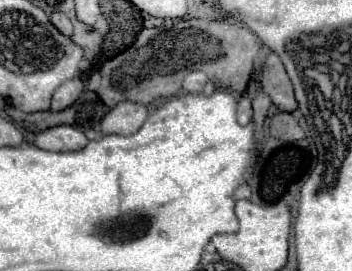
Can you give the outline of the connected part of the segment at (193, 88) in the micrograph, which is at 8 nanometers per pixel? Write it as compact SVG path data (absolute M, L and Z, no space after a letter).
M191 71L185 77L185 81L183 81L183 89L187 93L201 93L203 87L205 87L205 83L207 83L207 75L203 71Z

